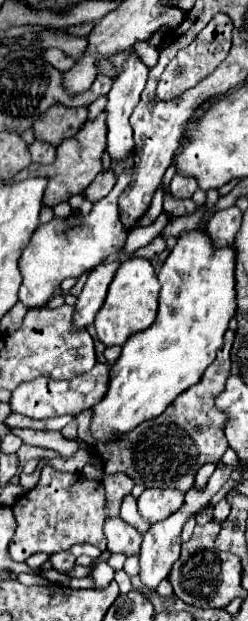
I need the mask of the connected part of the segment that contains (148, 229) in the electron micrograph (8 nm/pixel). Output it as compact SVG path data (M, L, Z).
M161 213L161 215L152 224L130 230L123 251L126 253L133 253L137 249L146 246L155 237L160 235L169 221L169 216L165 213Z

